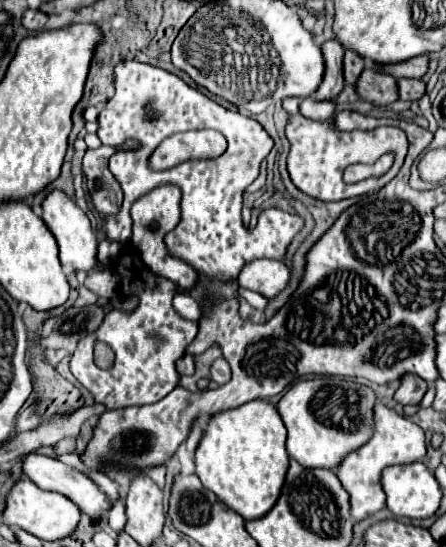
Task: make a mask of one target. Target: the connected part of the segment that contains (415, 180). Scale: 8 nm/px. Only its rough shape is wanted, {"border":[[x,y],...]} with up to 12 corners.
{"border":[[419,158],[411,167],[409,185],[417,190],[427,190],[418,171]]}

